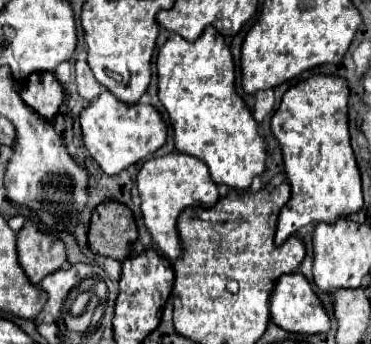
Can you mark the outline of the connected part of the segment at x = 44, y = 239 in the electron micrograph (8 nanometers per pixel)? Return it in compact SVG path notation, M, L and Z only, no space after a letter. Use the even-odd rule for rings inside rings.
M29 220L17 236L17 260L31 284L39 284L47 274L57 272L65 264L65 244L51 234L39 232Z

